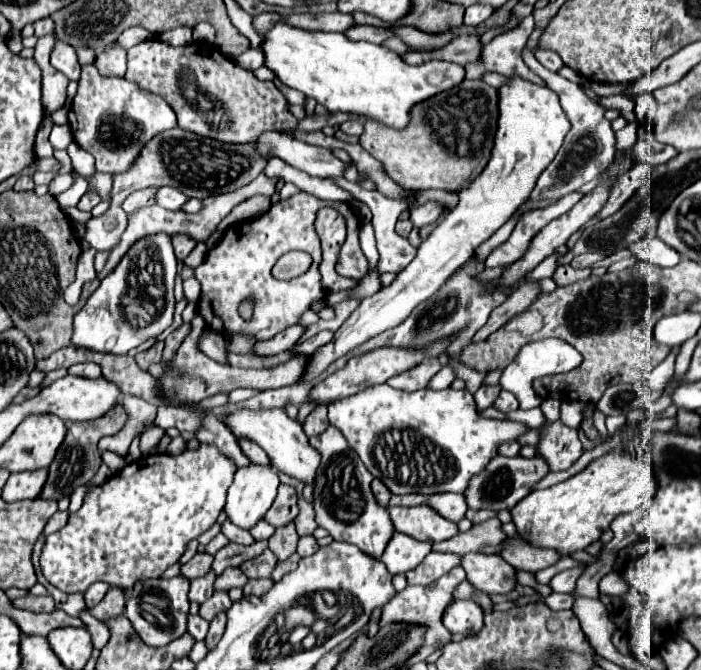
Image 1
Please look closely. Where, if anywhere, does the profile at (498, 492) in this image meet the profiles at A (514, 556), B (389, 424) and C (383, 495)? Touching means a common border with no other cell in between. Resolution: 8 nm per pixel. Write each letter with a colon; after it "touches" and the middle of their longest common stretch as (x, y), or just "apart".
A: apart
B: touches (477, 472)
C: apart

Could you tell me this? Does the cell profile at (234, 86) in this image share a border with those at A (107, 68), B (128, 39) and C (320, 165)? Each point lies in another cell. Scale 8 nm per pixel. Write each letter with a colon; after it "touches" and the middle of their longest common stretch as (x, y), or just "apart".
A: touches (126, 63)
B: touches (140, 42)
C: touches (270, 130)

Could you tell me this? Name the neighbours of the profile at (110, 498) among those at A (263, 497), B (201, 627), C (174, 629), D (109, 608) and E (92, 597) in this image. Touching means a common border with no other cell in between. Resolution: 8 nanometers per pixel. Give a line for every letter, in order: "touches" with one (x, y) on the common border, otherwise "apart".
A: touches (228, 488)
B: apart
C: touches (143, 581)
D: touches (119, 588)
E: touches (98, 581)

